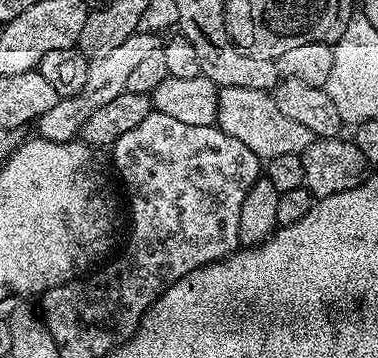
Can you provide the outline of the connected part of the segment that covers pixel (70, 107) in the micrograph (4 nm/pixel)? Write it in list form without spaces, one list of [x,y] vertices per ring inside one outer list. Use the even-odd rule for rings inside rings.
[[[137,31],[126,39],[126,43],[119,45],[114,51],[101,57],[93,57],[88,63],[88,74],[86,75],[86,87],[78,95],[65,97],[60,100],[46,115],[42,115],[38,122],[40,128],[39,136],[46,141],[70,141],[79,134],[80,128],[94,111],[100,107],[106,107],[110,99],[118,99],[126,91],[126,79],[132,74],[142,61],[149,55],[154,55],[161,48],[162,41],[155,33],[141,33]]]

